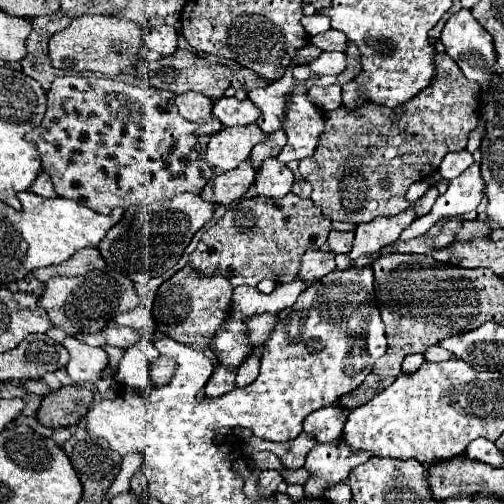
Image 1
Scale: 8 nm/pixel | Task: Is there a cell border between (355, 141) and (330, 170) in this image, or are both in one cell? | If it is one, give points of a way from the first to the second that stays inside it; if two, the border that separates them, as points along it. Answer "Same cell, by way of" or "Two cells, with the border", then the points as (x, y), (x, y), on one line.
Same cell, by way of (339, 159)

